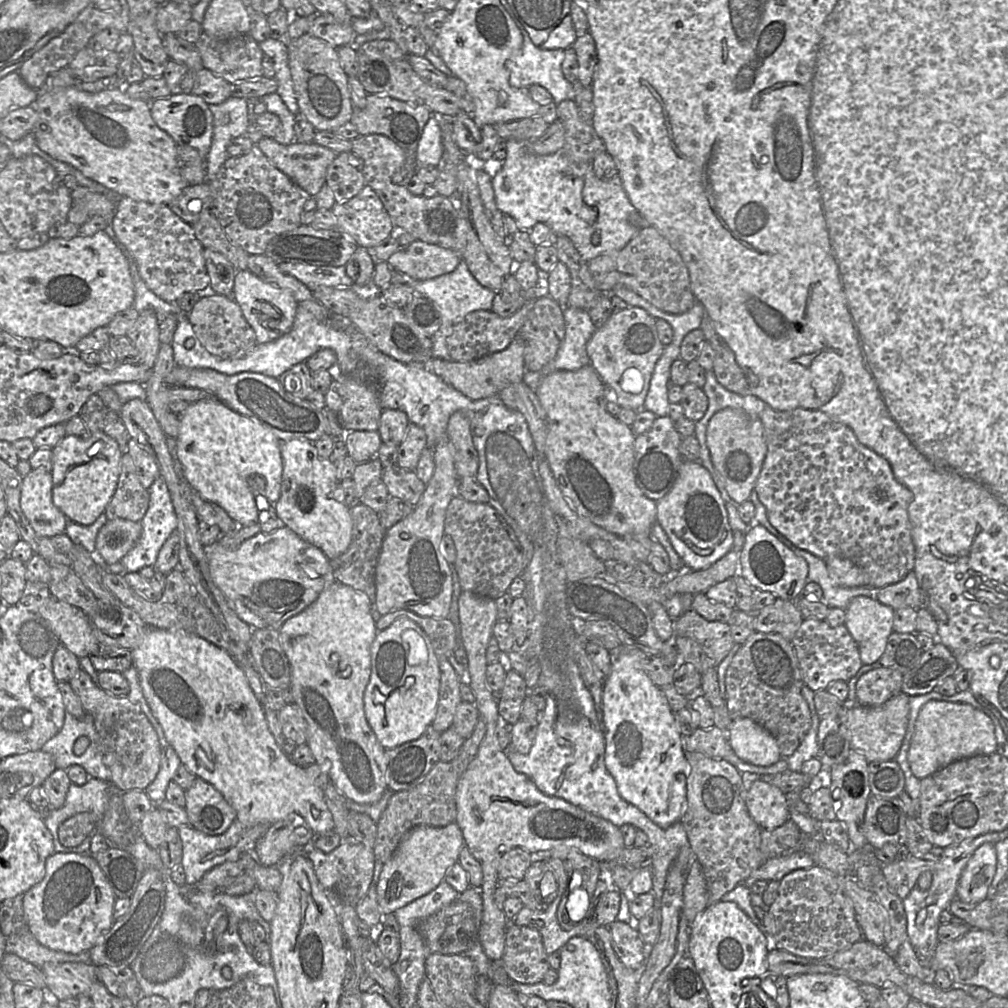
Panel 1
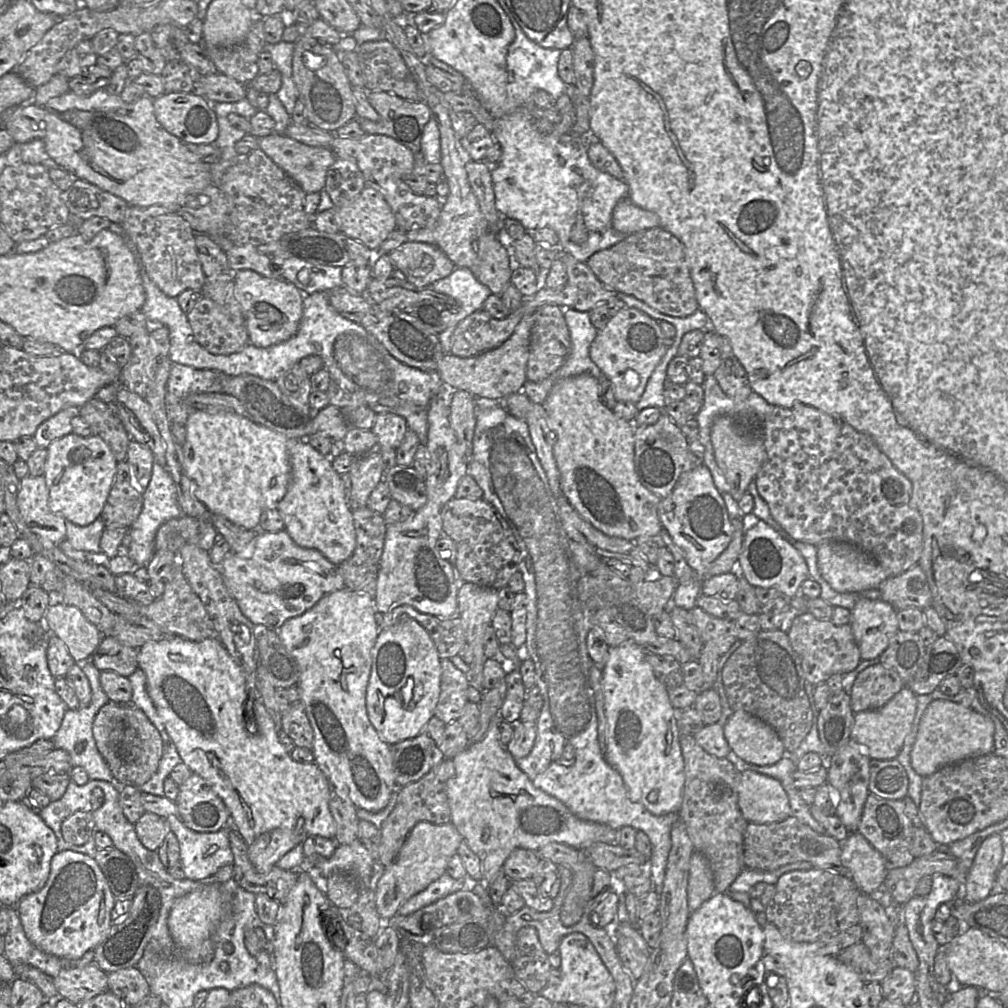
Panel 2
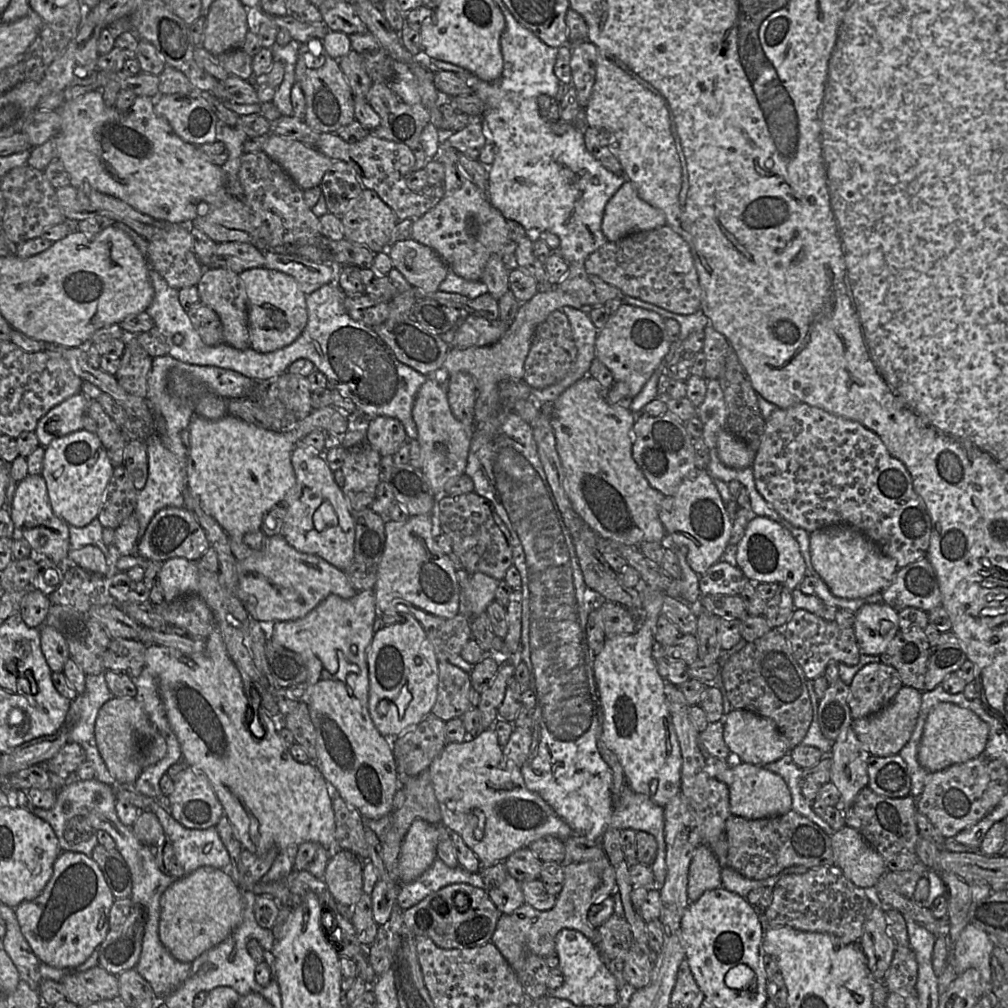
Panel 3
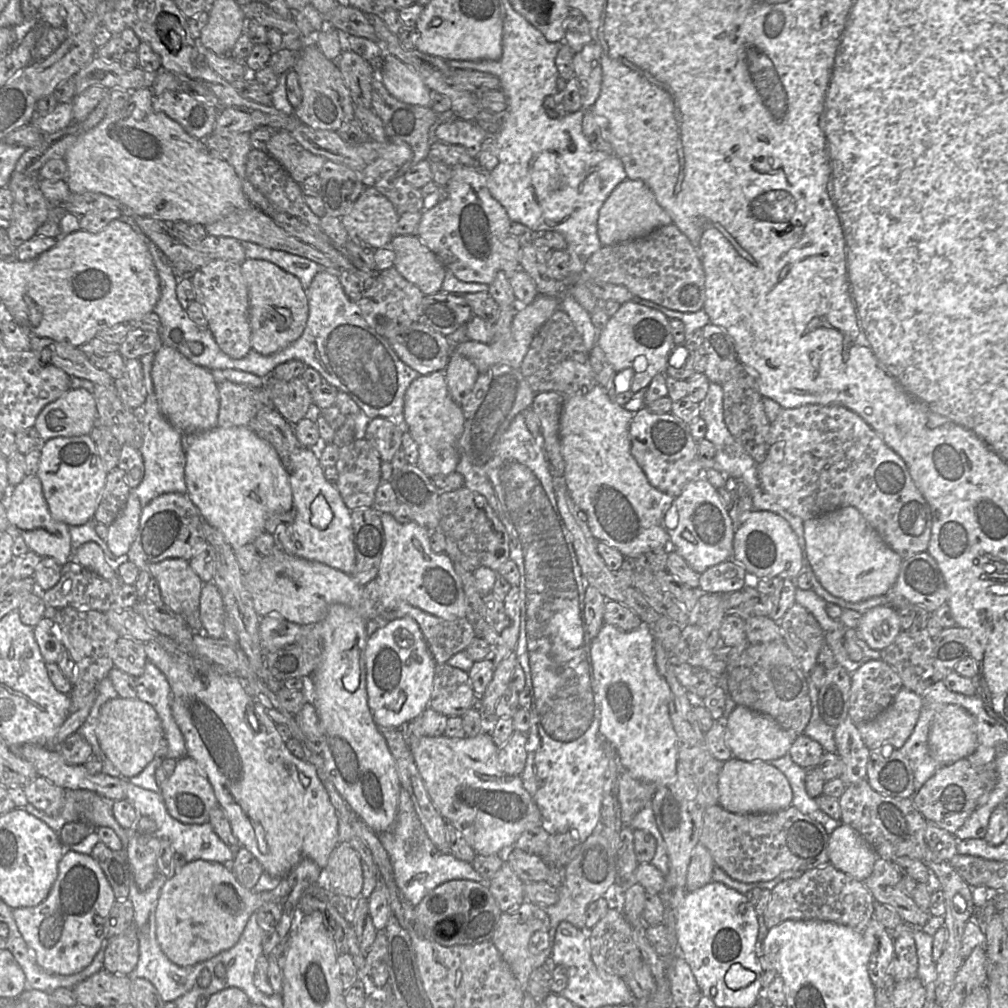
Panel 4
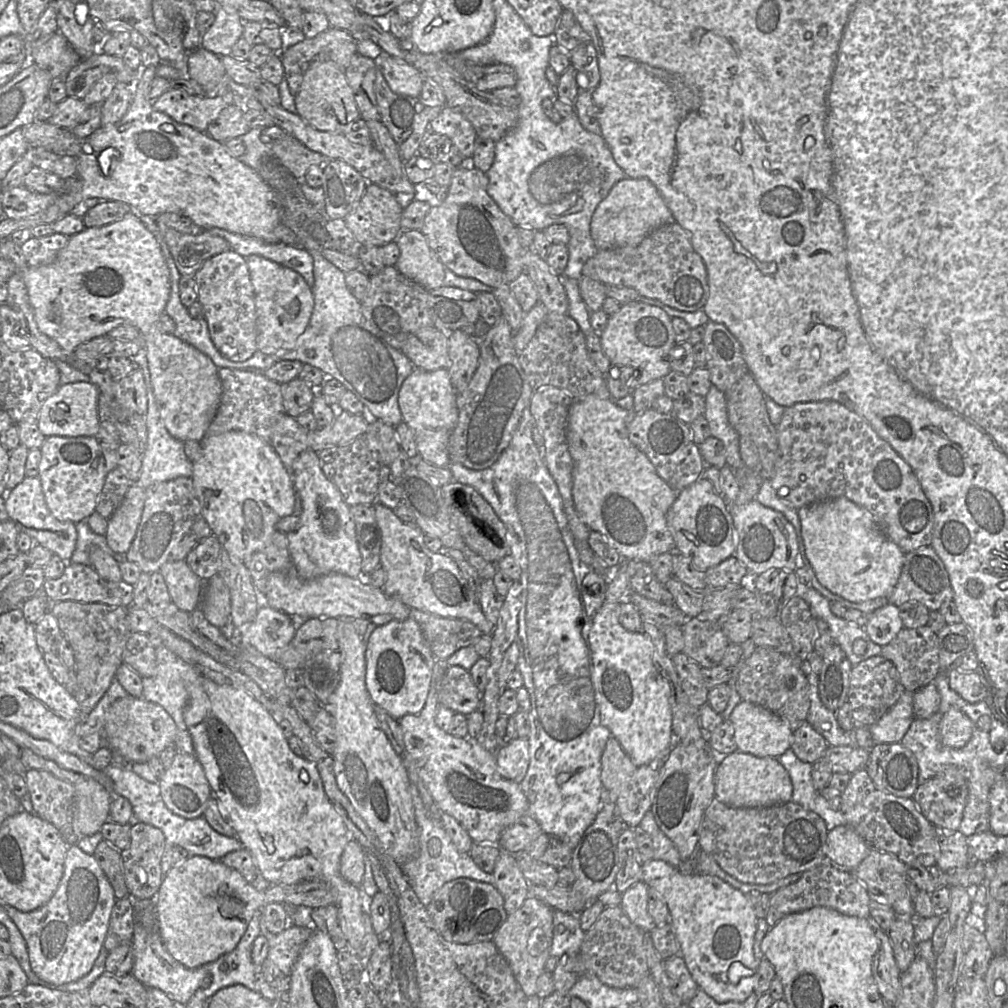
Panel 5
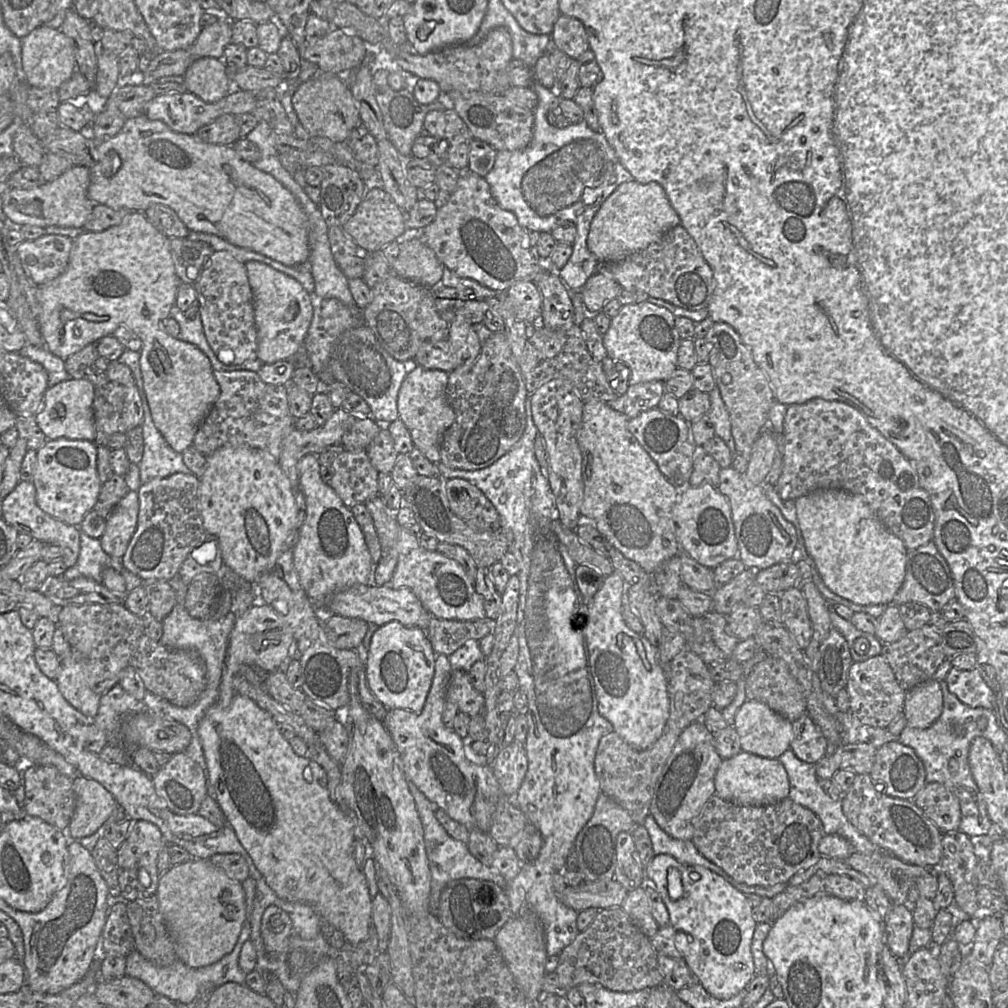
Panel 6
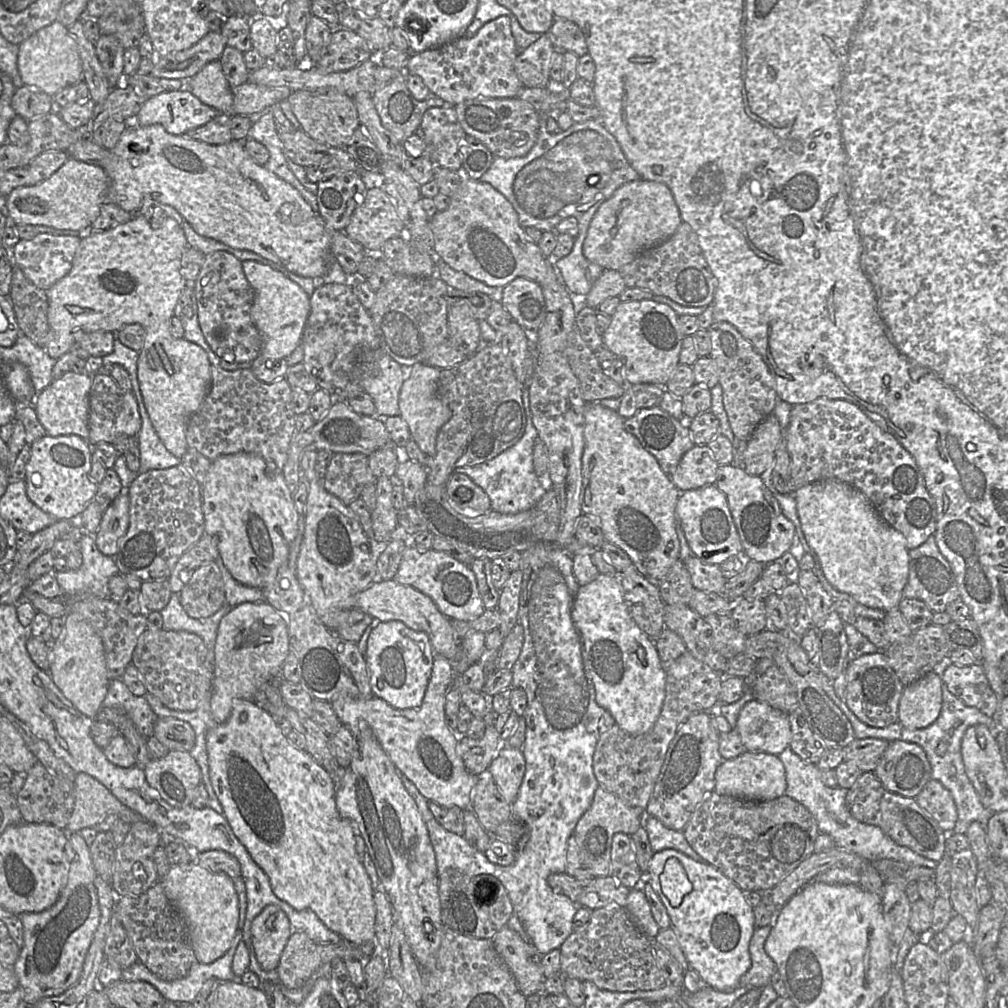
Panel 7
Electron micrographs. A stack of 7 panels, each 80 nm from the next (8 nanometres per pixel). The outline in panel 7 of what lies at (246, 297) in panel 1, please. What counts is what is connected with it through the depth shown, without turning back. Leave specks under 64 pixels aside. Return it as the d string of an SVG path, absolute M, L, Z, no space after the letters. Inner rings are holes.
M242 261L247 281L254 290L251 319L261 336L260 355L270 360L286 359L302 343L302 335L310 313L310 297L280 271L257 261Z

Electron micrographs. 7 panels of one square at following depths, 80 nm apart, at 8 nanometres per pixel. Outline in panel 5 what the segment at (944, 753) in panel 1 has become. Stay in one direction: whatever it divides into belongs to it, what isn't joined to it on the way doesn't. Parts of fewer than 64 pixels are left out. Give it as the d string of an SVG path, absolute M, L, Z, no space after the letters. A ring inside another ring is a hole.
M951 708L943 715L939 731L943 745L962 748L972 737L973 723L962 711Z

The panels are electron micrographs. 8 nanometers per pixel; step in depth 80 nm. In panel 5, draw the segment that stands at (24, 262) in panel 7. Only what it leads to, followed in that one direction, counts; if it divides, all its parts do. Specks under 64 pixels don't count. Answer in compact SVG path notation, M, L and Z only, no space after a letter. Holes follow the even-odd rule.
M59 233L41 238L30 238L19 246L19 249L29 267L43 266L55 260L59 251L66 246L68 238Z

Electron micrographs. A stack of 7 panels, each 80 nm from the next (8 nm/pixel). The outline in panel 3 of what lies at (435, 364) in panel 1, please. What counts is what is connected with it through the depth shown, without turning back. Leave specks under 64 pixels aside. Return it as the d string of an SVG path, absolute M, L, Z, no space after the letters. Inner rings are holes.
M557 287L540 288L530 301L520 305L514 322L497 343L490 346L469 347L466 349L451 348L442 370L435 373L434 376L446 385L451 374L457 372L468 373L475 379L478 392L491 392L497 384L505 380L523 380L524 363L536 328L553 311L561 310L564 306L587 310L578 298L557 289Z

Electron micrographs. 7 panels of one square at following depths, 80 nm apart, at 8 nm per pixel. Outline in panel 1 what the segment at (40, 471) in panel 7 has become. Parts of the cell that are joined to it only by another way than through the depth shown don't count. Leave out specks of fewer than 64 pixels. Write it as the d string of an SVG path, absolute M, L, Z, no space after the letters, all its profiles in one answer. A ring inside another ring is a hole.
M101 432L89 433L82 437L64 436L52 448L52 501L68 521L89 526L105 511L117 487L122 455L117 442Z

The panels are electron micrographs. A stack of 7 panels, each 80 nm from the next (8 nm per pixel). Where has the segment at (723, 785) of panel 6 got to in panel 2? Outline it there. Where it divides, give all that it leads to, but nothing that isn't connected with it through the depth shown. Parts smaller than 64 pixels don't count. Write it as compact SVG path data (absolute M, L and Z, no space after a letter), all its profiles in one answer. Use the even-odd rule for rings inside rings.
M753 770L741 772L738 806L749 823L781 822L791 815L788 796L782 784Z

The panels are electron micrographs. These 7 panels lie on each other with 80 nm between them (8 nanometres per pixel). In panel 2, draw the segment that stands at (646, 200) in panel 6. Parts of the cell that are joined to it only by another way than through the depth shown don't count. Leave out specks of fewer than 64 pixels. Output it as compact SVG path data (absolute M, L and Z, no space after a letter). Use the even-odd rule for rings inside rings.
M629 196L621 199L612 212L612 226L615 230L628 235L659 227L659 216L636 205Z

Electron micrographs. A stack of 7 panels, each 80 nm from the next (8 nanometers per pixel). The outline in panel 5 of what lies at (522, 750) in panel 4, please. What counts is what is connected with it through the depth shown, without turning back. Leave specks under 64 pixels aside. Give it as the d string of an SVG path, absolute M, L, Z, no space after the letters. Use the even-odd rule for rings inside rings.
M515 737L497 752L497 771L507 780L518 784L524 779L530 763L527 738Z

